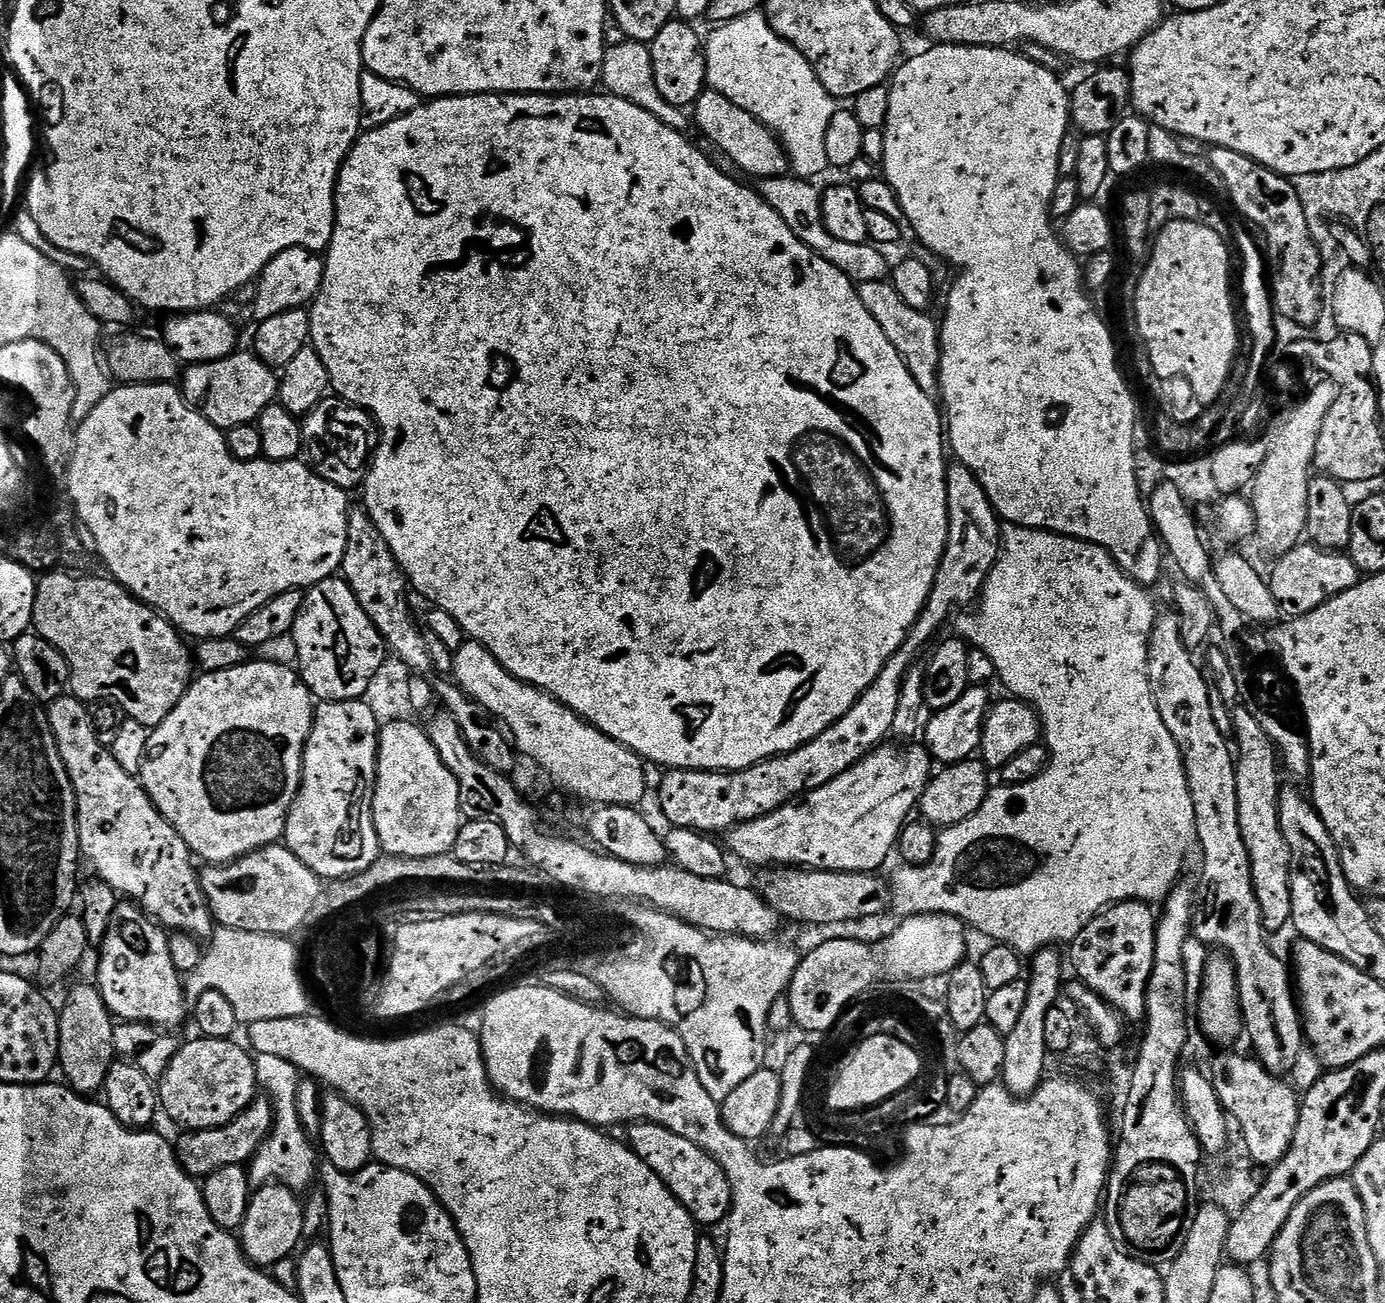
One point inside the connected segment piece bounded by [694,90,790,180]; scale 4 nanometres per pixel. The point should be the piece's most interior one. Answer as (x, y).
(747, 143)

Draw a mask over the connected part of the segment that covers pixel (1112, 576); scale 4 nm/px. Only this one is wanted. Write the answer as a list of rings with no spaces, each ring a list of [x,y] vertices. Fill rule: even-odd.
[[[1010,523],[1003,525],[1000,557],[997,558],[996,565],[990,570],[990,574],[984,583],[984,591],[981,592],[978,597],[980,609],[973,614],[971,620],[960,616],[961,614],[955,615],[952,620],[952,627],[954,626],[953,635],[958,638],[963,637],[971,647],[990,654],[990,662],[994,662],[994,670],[996,671],[999,683],[1004,683],[1005,686],[1012,691],[1009,693],[1011,693],[1015,699],[1022,700],[1026,704],[1031,704],[1032,707],[1035,708],[1036,713],[1040,715],[1042,740],[1050,749],[1050,759],[1046,767],[1042,770],[1042,774],[1038,774],[1032,780],[1027,780],[1025,784],[1010,784],[1007,786],[999,786],[1000,788],[993,787],[991,791],[989,791],[986,799],[982,802],[980,809],[977,810],[973,816],[966,818],[962,822],[958,822],[954,826],[943,829],[943,831],[937,835],[934,858],[930,863],[923,866],[901,867],[901,872],[898,873],[893,880],[890,880],[890,900],[894,905],[894,912],[896,908],[897,917],[923,916],[925,918],[931,918],[931,916],[933,916],[933,918],[939,918],[942,916],[956,916],[965,925],[969,924],[970,927],[977,928],[982,935],[989,936],[989,941],[1010,946],[1013,950],[1020,953],[1021,957],[1031,958],[1043,950],[1043,948],[1061,946],[1060,944],[1064,944],[1064,946],[1071,945],[1072,940],[1078,938],[1078,934],[1082,934],[1084,927],[1088,925],[1098,913],[1104,911],[1105,908],[1110,908],[1114,904],[1120,904],[1124,900],[1143,900],[1144,903],[1149,906],[1156,906],[1167,900],[1168,895],[1172,893],[1172,889],[1181,883],[1183,876],[1180,875],[1184,872],[1184,863],[1187,862],[1188,855],[1190,855],[1191,852],[1195,853],[1198,848],[1196,822],[1194,820],[1194,798],[1190,798],[1190,786],[1188,785],[1186,770],[1184,769],[1184,763],[1180,757],[1178,746],[1174,742],[1174,738],[1170,738],[1170,730],[1166,730],[1166,722],[1162,722],[1162,714],[1158,714],[1158,706],[1154,706],[1154,698],[1150,694],[1150,682],[1148,681],[1148,630],[1150,624],[1147,619],[1144,621],[1144,604],[1140,601],[1140,592],[1142,592],[1141,585],[1126,576],[1123,570],[1112,561],[1112,555],[1098,546],[1088,544],[1085,540],[1075,540],[1069,536],[1062,536],[1059,532],[1042,532],[1039,528],[1023,528],[1017,524]]]

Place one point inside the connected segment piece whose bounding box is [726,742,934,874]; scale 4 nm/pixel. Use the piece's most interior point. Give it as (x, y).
(852, 824)

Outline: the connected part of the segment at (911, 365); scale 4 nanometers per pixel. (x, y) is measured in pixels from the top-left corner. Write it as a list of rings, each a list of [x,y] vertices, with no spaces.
[[[887,279],[861,284],[856,293],[858,298],[862,298],[862,306],[874,314],[874,322],[882,326],[882,334],[890,338],[890,346],[894,346],[902,362],[906,362],[906,370],[914,374],[914,382],[918,382],[918,386],[922,386],[922,390],[929,394],[935,393],[940,378],[940,329],[937,321],[932,321],[928,312],[906,306],[906,302],[902,302],[898,295],[898,290],[894,290]]]

